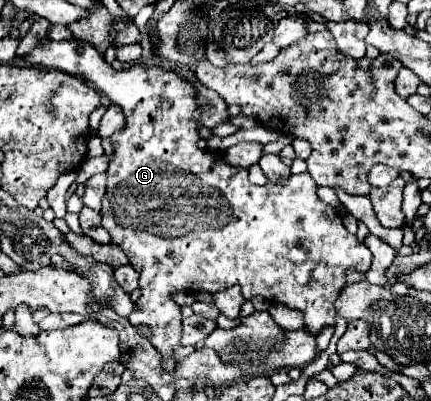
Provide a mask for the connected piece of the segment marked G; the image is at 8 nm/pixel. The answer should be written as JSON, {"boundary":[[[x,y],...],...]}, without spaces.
{"boundary":[[[44,41],[42,45],[38,45],[30,55],[24,57],[24,61],[28,65],[44,65],[44,67],[50,67],[50,69],[58,69],[58,71],[64,71],[64,73],[70,73],[70,75],[80,75],[84,77],[90,85],[94,85],[96,89],[100,89],[102,93],[106,93],[110,97],[112,103],[120,105],[122,111],[124,111],[124,117],[126,117],[126,125],[122,131],[114,133],[110,137],[112,145],[114,145],[114,161],[110,161],[110,167],[108,167],[108,181],[106,181],[106,195],[104,195],[104,201],[102,201],[102,227],[110,233],[110,243],[118,245],[126,257],[130,259],[130,265],[140,273],[140,289],[142,289],[142,295],[140,299],[136,301],[138,303],[138,311],[132,313],[128,317],[128,321],[132,325],[148,325],[152,329],[152,337],[150,337],[150,343],[164,355],[164,357],[170,357],[172,355],[172,347],[180,343],[182,336],[182,313],[181,308],[177,308],[177,304],[170,299],[170,293],[172,291],[224,291],[232,285],[240,285],[242,287],[242,295],[246,299],[252,299],[256,295],[264,297],[266,301],[272,299],[270,303],[280,303],[280,305],[286,305],[290,309],[296,309],[300,313],[304,313],[304,329],[308,329],[308,333],[320,333],[324,327],[336,327],[336,313],[334,313],[334,301],[338,299],[340,291],[344,289],[346,285],[346,269],[356,269],[356,271],[368,271],[370,269],[370,263],[372,263],[372,253],[370,249],[360,243],[356,239],[356,235],[350,235],[346,231],[346,227],[342,225],[342,217],[338,215],[338,211],[334,207],[330,207],[328,203],[320,201],[318,195],[316,195],[316,183],[312,181],[312,177],[308,173],[300,173],[300,175],[290,175],[290,181],[286,185],[278,185],[278,183],[266,183],[262,187],[250,183],[248,179],[248,169],[244,167],[232,167],[224,161],[222,153],[216,153],[216,151],[210,151],[210,149],[200,149],[198,147],[198,123],[196,123],[196,117],[198,117],[198,103],[196,103],[196,89],[186,81],[182,79],[180,75],[176,75],[174,71],[168,71],[168,69],[160,69],[160,67],[144,67],[144,65],[134,65],[126,71],[114,71],[106,61],[104,57],[96,51],[94,45],[86,43],[86,41]]]}

